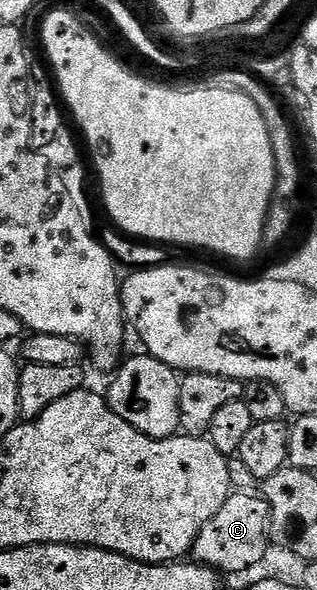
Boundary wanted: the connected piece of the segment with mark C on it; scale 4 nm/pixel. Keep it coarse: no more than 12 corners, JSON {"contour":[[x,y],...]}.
{"contour":[[230,494],[194,537],[192,562],[247,569],[271,546],[260,494]]}

